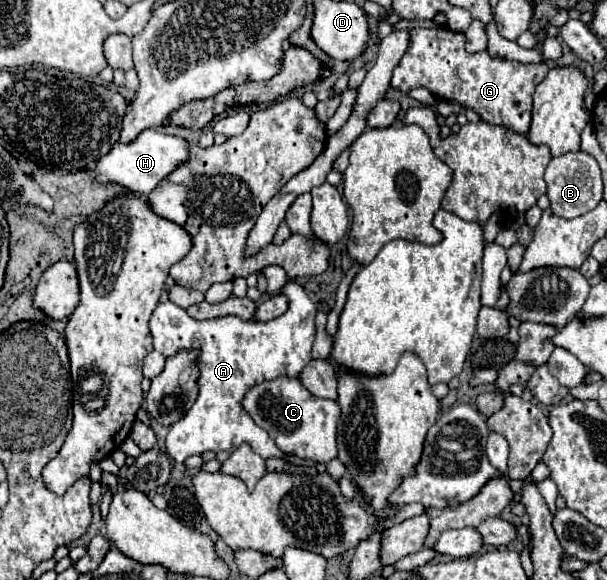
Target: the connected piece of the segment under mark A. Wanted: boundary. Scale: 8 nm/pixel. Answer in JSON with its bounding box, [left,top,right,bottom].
[150,282,316,466]

